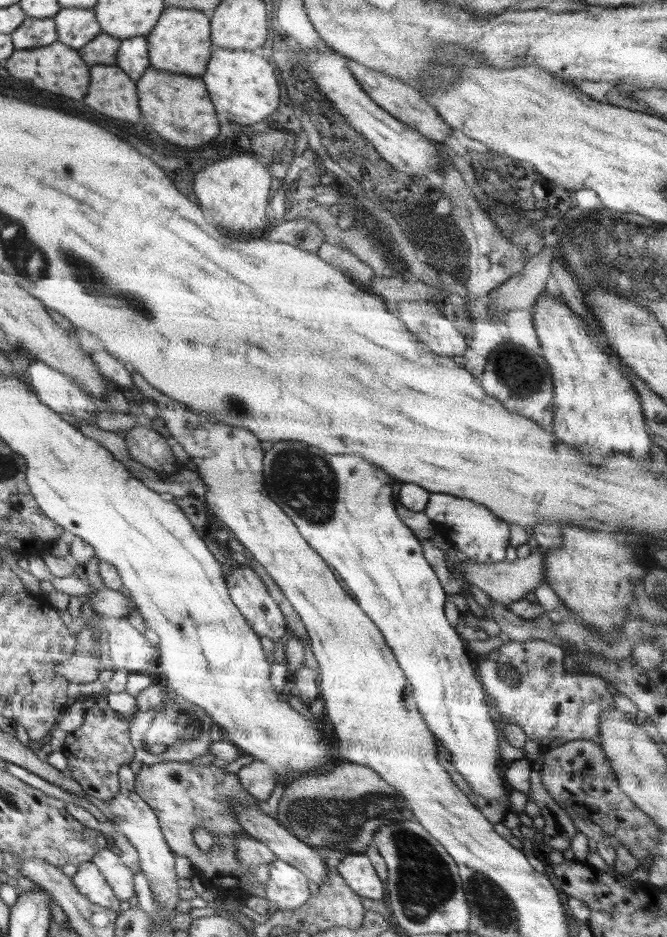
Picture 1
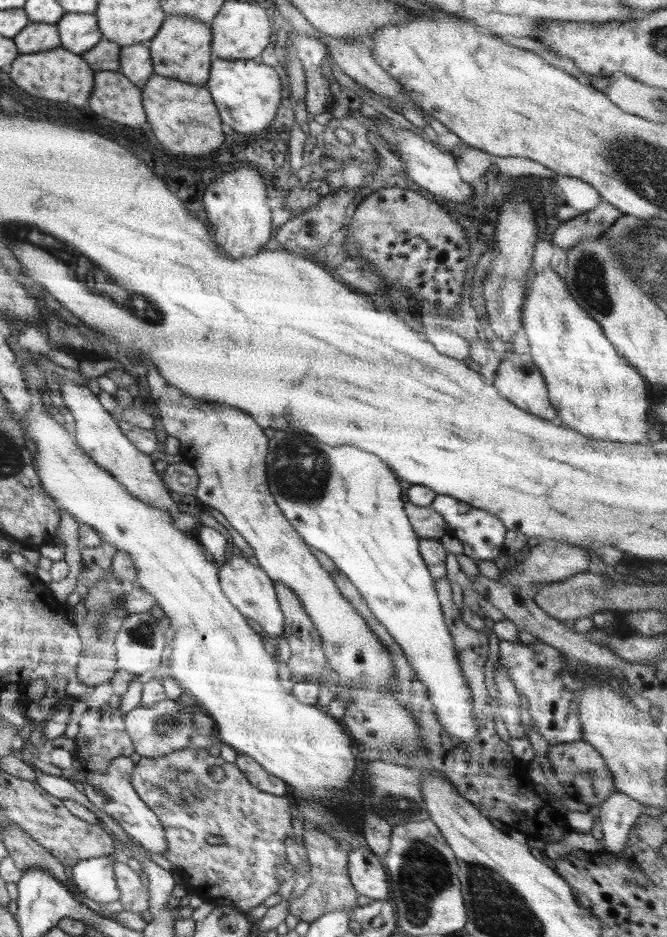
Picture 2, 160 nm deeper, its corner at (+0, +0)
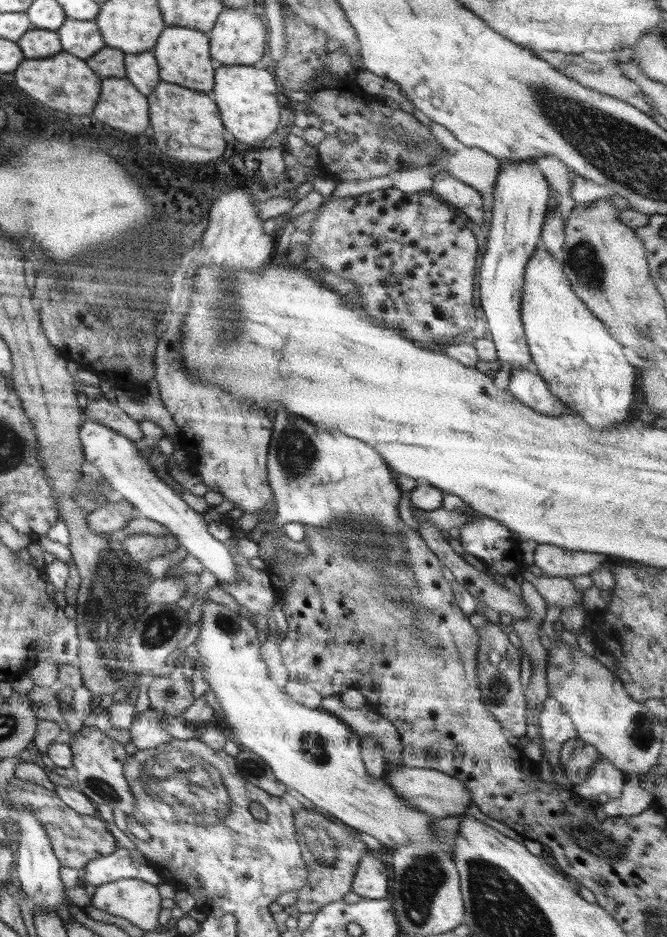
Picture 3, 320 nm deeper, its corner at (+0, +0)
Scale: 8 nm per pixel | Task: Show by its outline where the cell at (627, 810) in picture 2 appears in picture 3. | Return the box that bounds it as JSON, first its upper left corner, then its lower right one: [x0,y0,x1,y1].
[573,757,625,801]

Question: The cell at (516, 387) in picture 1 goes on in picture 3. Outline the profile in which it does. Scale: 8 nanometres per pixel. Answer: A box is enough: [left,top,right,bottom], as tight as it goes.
[509,367,569,417]

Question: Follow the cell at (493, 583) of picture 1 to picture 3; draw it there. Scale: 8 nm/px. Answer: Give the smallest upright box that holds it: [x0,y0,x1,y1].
[534,544,607,577]

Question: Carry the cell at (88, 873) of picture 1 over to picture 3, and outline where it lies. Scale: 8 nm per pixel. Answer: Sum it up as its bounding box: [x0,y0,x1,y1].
[84,847,164,888]

